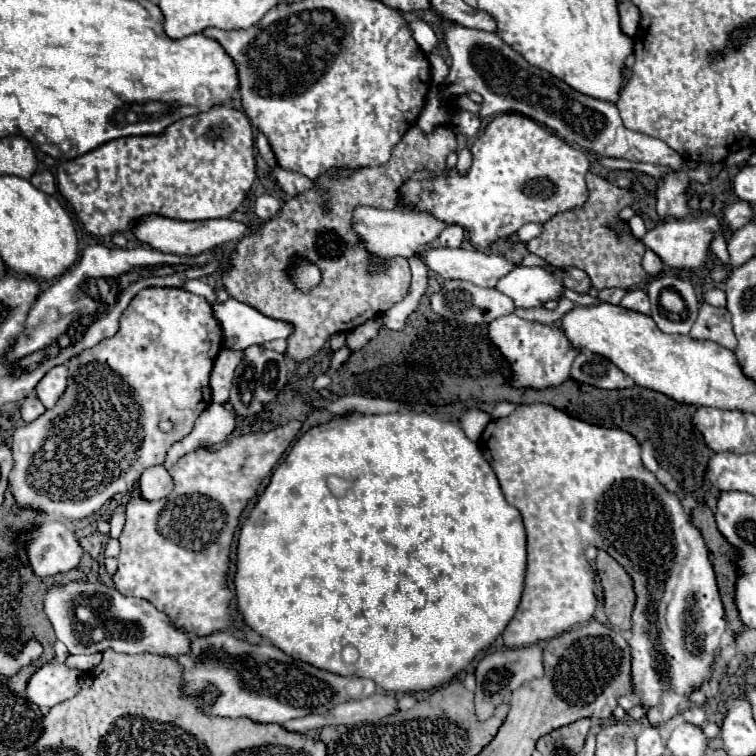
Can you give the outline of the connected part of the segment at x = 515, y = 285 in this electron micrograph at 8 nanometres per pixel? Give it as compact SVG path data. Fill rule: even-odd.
M516 267L496 285L498 291L508 295L516 307L542 307L546 301L560 301L564 285L550 271L542 267Z

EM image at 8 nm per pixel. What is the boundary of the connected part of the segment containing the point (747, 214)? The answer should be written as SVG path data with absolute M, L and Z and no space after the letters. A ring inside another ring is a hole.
M744 201L732 203L732 205L726 207L724 213L722 213L722 223L724 223L724 227L726 227L730 233L738 231L740 227L744 227L744 225L750 223L750 221L752 221L752 207L750 207L748 203L744 203Z

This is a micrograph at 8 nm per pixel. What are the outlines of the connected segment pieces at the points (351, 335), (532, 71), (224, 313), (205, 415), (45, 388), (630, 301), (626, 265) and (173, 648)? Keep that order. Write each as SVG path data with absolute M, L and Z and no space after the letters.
M372 317L364 325L348 331L346 333L346 345L348 345L348 349L350 351L362 349L370 339L376 337L376 333L378 333L380 327L382 327L382 317Z
M448 19L440 21L444 33L446 49L452 57L450 75L442 87L442 97L458 97L476 91L484 97L480 119L498 115L504 111L522 113L534 121L540 121L554 129L568 143L576 143L582 149L590 149L602 157L618 157L626 161L642 161L656 165L670 165L672 169L686 169L680 155L670 149L664 141L630 131L624 127L618 107L614 103L588 97L564 81L556 79L552 73L530 65L520 53L506 45L498 33L488 33L480 29L468 29Z
M188 281L182 285L182 289L186 291L192 291L192 293L198 293L198 295L204 295L208 299L208 303L212 305L214 313L216 313L216 321L220 323L222 327L222 335L224 335L224 349L246 349L250 345L256 345L256 343L266 343L266 341L274 341L274 339L288 339L292 333L294 333L294 327L292 323L286 323L286 321L280 321L280 319L272 319L272 317L266 317L262 315L260 311L256 311L254 307L242 303L242 301L236 301L232 297L228 297L228 301L220 303L218 297L216 297L216 291L202 283L202 281Z
M212 403L208 409L202 411L202 415L196 419L194 429L178 443L174 443L168 451L164 467L170 469L182 455L198 449L198 447L220 447L236 429L236 415L234 411L228 411L220 403Z
M58 365L58 367L50 369L44 375L44 379L36 385L38 399L42 401L42 405L46 409L52 409L60 401L60 395L64 395L64 391L66 391L66 377L68 377L66 365Z
M632 289L632 291L628 291L628 295L622 297L620 305L622 305L624 309L632 309L632 311L650 315L650 299L648 299L646 291L642 291L642 289Z
M594 173L586 175L586 185L588 185L588 199L584 207L576 207L572 211L554 215L548 223L544 223L542 235L526 245L528 251L546 259L554 267L560 269L578 267L586 271L596 291L612 289L612 287L628 289L632 285L638 285L640 281L646 279L646 271L640 265L646 247L634 241L630 233L620 235L610 227L610 223L620 221L618 211L632 205L632 201L638 195L632 189L620 189L618 185L612 185L610 181Z
M66 583L56 585L44 599L46 615L54 625L56 637L68 647L70 655L92 655L104 649L118 653L154 653L184 655L190 651L190 637L184 629L174 627L170 617L152 603L136 597L124 597L116 589L100 583Z

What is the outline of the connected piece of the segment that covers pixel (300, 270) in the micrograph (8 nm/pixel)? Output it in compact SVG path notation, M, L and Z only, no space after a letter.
M294 259L294 267L290 269L290 277L300 291L310 291L312 287L316 287L320 283L318 267L308 261L302 261L302 259Z

